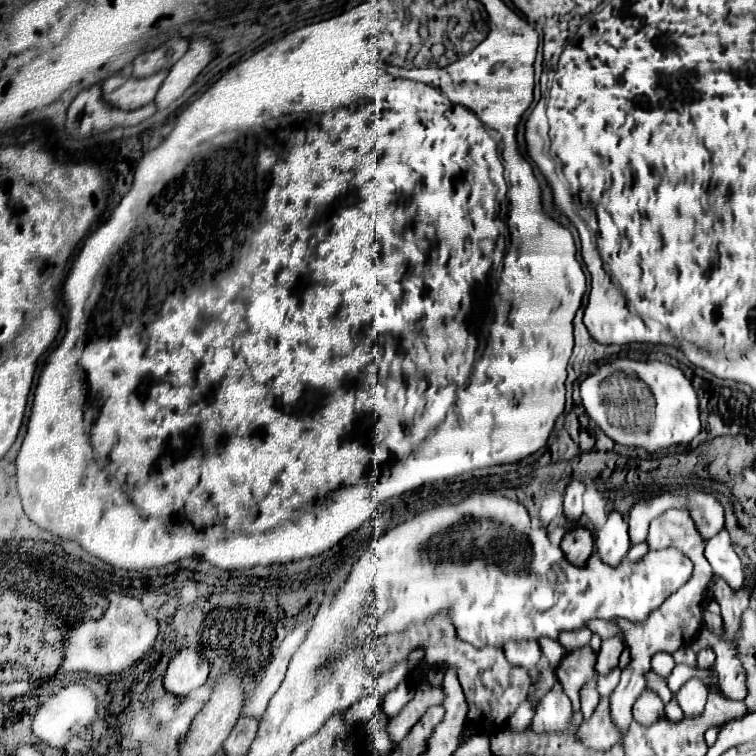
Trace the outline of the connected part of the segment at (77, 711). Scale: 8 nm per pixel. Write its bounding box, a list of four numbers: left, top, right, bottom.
[32,684,98,748]

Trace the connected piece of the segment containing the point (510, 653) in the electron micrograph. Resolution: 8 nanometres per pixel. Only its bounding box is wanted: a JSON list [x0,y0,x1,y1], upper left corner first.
[504,640,542,670]

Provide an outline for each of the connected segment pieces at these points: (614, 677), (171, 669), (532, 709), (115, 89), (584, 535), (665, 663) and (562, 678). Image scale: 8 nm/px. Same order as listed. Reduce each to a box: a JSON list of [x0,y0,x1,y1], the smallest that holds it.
[[598,666,620,696],[164,648,208,696],[508,698,536,730],[102,70,168,110],[560,526,594,564],[652,654,674,676],[556,646,598,712]]

